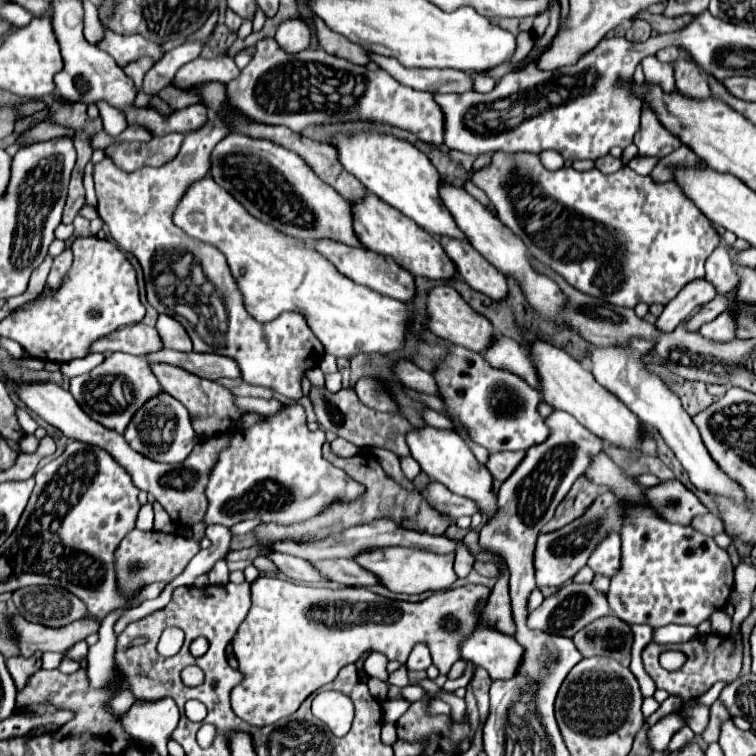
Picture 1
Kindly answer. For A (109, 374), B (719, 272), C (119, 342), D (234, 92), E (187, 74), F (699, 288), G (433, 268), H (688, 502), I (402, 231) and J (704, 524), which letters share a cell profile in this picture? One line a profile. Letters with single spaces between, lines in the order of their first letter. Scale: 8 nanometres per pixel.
A
B
C
D
E
F
G I
H
J

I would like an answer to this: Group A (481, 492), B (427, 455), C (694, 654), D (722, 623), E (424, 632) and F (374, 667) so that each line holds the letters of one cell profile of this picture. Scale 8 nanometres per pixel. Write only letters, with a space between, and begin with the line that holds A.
A B
C
D
E
F

